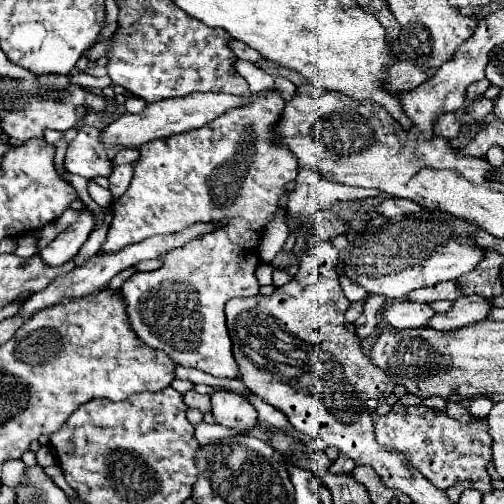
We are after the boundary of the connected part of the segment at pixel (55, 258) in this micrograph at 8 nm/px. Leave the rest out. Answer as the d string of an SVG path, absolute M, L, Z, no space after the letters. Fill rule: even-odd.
M81 210L81 218L67 228L67 232L59 234L47 248L39 250L39 258L43 260L45 266L61 266L65 262L69 262L77 250L81 248L81 244L87 240L89 232L93 230L93 218L87 210Z

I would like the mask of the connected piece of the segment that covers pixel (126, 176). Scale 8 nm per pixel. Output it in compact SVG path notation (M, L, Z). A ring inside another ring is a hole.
M131 162L131 164L123 164L123 166L115 166L115 168L113 168L113 172L111 172L111 176L109 176L109 182L111 182L109 190L111 190L113 198L119 196L119 194L123 194L123 192L127 190L127 186L129 186L129 182L131 182L131 178L133 178L133 168L135 168L135 164L137 164L137 162Z

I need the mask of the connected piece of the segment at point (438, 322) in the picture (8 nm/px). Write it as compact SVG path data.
M471 294L471 296L461 296L459 300L453 302L453 308L445 314L437 314L429 320L427 326L435 330L451 330L451 328L461 328L473 322L487 320L489 312L493 310L493 304L489 298Z

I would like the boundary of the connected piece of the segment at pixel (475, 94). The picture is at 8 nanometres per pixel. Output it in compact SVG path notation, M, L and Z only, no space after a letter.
M479 80L479 82L471 84L471 86L467 88L467 98L469 98L469 100L475 100L475 98L481 98L481 96L485 94L485 90L487 90L489 86L491 86L491 84L489 84L487 80Z

